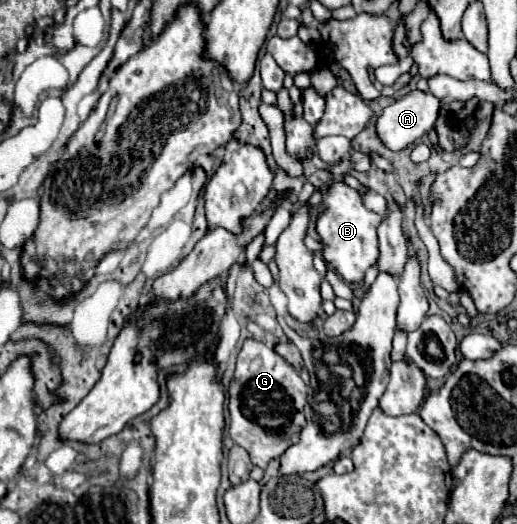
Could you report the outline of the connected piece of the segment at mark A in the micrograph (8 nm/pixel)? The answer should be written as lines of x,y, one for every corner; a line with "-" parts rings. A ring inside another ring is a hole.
413,90
405,96
397,98
377,118
377,134
379,134
381,142
391,150
401,150
407,144
413,144
415,140
419,140
423,134
427,134
435,126
435,122
439,118
441,104
443,104
441,98
433,96
431,92
421,92
421,90

